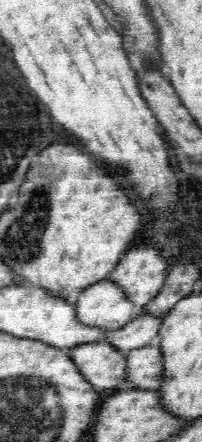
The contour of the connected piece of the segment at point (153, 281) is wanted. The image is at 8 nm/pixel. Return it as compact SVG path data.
M154 248L132 250L110 273L109 280L120 289L136 311L154 300L167 277L166 263Z

